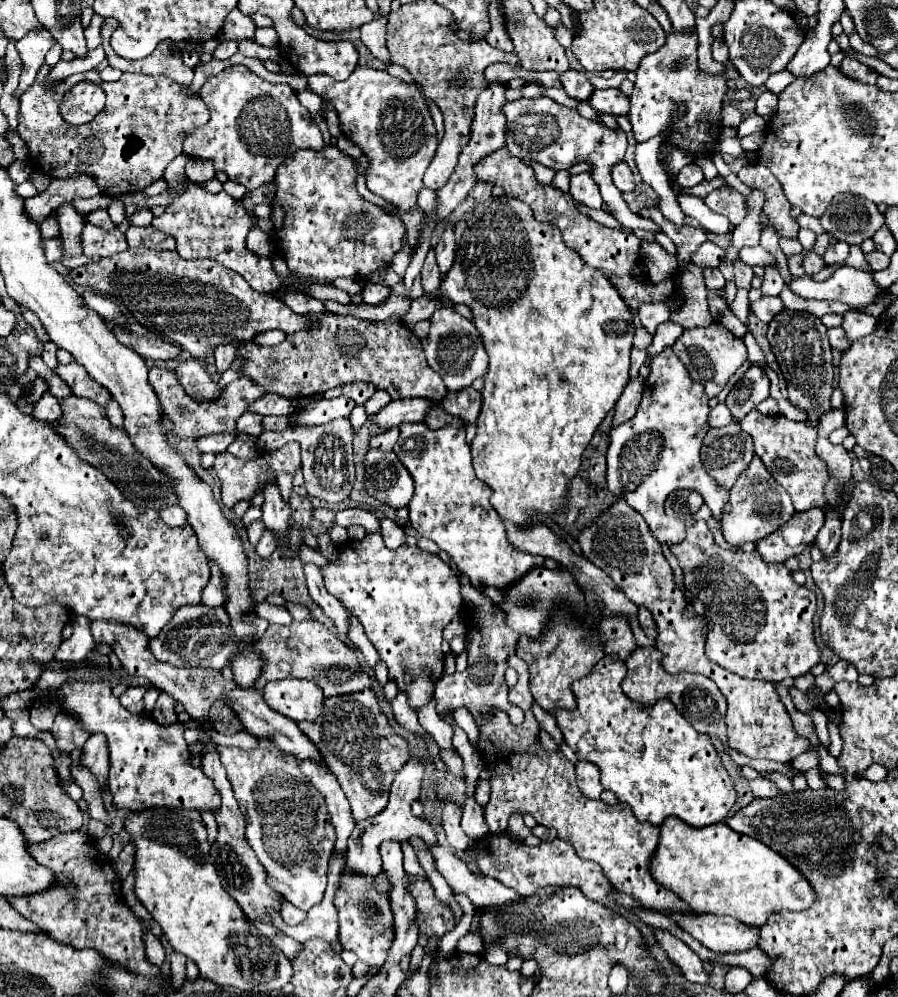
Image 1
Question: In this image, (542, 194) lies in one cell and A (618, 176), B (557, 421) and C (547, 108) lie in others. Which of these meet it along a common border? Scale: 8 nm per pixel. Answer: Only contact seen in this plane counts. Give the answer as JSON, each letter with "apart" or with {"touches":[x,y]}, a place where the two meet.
{"A":"apart","B":{"touches":[581,259]},"C":{"touches":[513,155]}}

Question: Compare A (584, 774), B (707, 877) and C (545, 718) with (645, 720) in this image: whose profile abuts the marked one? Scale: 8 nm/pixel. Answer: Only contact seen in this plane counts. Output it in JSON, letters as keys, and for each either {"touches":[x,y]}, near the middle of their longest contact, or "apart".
{"A":{"touches":[598,771]},"B":{"touches":[688,824]},"C":{"touches":[558,727]}}

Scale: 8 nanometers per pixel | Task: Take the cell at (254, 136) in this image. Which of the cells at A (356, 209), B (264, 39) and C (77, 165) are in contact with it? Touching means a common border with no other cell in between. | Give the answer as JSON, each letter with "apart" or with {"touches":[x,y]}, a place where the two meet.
{"A":{"touches":[294,152]},"B":"apart","C":{"touches":[199,125]}}

